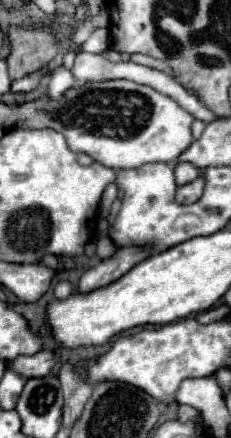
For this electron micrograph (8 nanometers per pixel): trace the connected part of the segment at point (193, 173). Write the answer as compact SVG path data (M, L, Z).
M178 162L174 166L174 174L176 174L176 184L184 186L188 182L194 182L202 174L202 170L196 168L196 166L192 166L190 162Z

